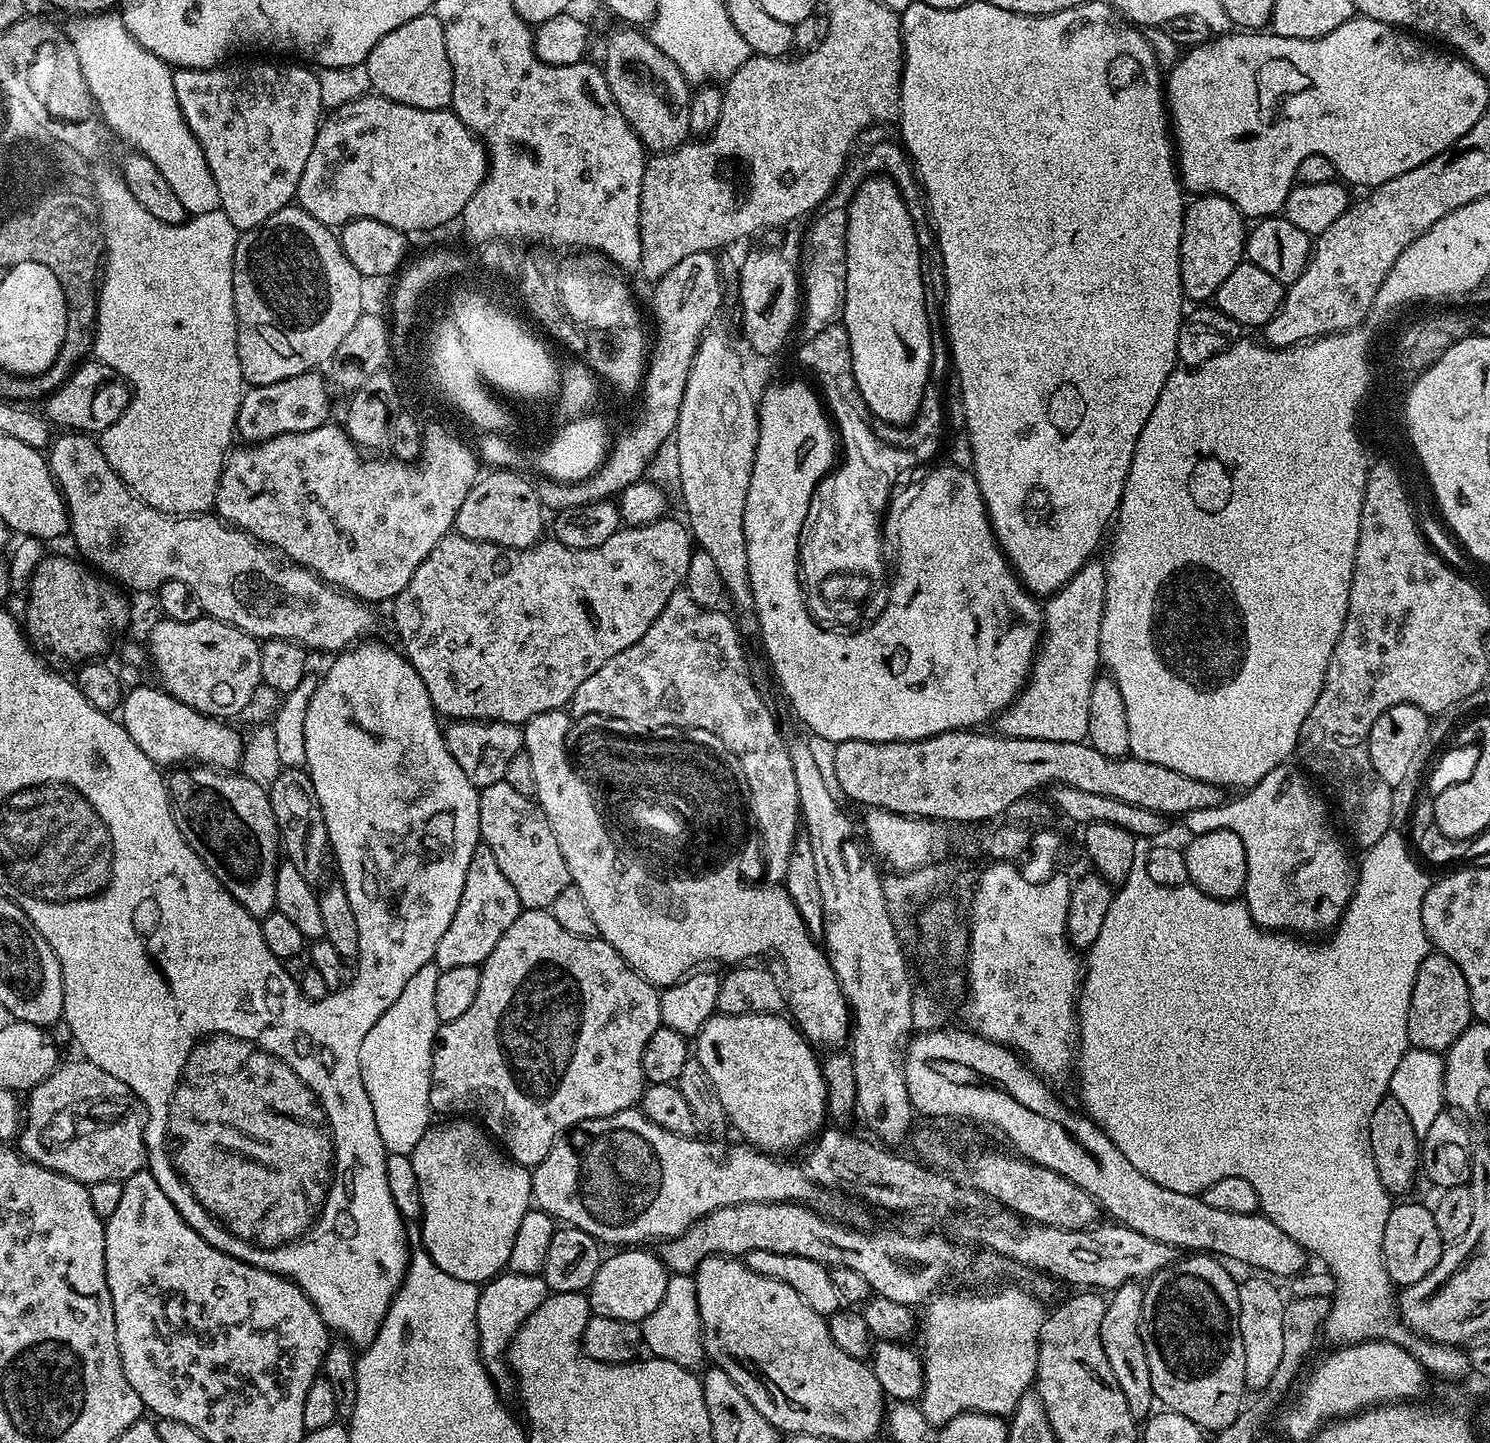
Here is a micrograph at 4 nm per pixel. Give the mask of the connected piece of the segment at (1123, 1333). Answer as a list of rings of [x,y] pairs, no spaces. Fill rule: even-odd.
[[[1140,1282],[1123,1284],[1115,1289],[1107,1297],[1106,1314],[1102,1314],[1102,1350],[1106,1350],[1106,1362],[1110,1362],[1110,1370],[1114,1374],[1116,1388],[1122,1390],[1122,1395],[1130,1406],[1130,1414],[1137,1418],[1144,1418],[1153,1411],[1154,1397],[1152,1383],[1150,1382],[1150,1362],[1146,1362],[1146,1346],[1142,1346],[1142,1334],[1140,1333],[1140,1319],[1142,1318],[1142,1298],[1144,1297],[1145,1285]]]

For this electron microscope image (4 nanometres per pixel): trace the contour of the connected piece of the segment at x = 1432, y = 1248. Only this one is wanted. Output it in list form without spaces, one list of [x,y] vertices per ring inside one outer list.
[[[1393,1203],[1390,1214],[1386,1218],[1386,1230],[1382,1230],[1382,1258],[1386,1266],[1386,1274],[1390,1274],[1393,1285],[1407,1286],[1414,1282],[1422,1282],[1426,1274],[1438,1266],[1446,1247],[1442,1234],[1438,1234],[1438,1225],[1434,1223],[1431,1207],[1424,1204]]]

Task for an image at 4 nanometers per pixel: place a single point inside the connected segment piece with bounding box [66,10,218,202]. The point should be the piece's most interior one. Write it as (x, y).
(132, 91)

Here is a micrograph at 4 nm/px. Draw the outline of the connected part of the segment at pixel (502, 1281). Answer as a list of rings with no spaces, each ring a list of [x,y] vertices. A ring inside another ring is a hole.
[[[511,1270],[505,1271],[503,1274],[492,1277],[480,1288],[480,1297],[478,1298],[478,1314],[476,1315],[476,1329],[478,1330],[478,1338],[480,1339],[480,1359],[484,1361],[484,1369],[492,1378],[492,1383],[496,1385],[501,1393],[507,1394],[513,1391],[514,1377],[509,1361],[506,1357],[509,1355],[509,1348],[512,1345],[512,1339],[516,1337],[516,1331],[520,1329],[526,1322],[526,1318],[530,1318],[530,1314],[534,1314],[534,1310],[538,1310],[538,1306],[542,1306],[542,1302],[546,1302],[546,1298],[550,1295],[548,1283],[544,1281],[543,1275],[527,1276],[526,1274],[518,1274]]]

